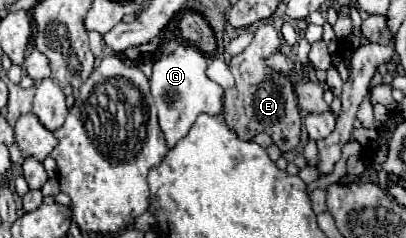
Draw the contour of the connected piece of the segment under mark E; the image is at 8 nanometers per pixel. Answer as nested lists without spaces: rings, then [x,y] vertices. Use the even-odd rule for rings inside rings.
[[[261,25],[255,31],[255,37],[251,45],[235,55],[229,63],[229,69],[235,77],[235,87],[225,91],[223,97],[223,115],[227,125],[245,141],[253,139],[257,133],[269,133],[273,137],[273,143],[283,151],[293,151],[299,145],[301,135],[301,115],[297,109],[297,95],[293,89],[291,79],[285,73],[279,73],[265,65],[267,57],[273,53],[279,53],[283,45],[281,33],[275,31],[271,25]]]

